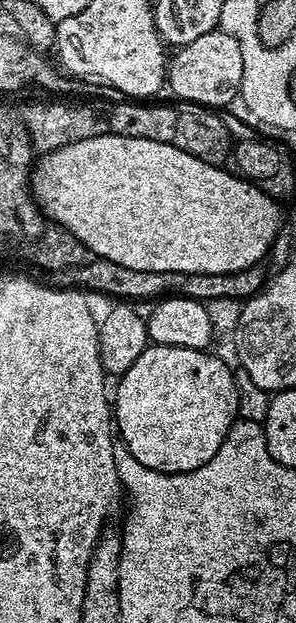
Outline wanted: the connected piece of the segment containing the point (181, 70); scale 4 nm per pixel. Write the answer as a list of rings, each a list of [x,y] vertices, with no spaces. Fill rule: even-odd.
[[[216,30],[180,47],[167,65],[166,87],[171,87],[179,102],[203,105],[212,110],[223,110],[236,103],[243,83],[241,46],[228,32]],[[176,54],[176,56],[175,56]]]

